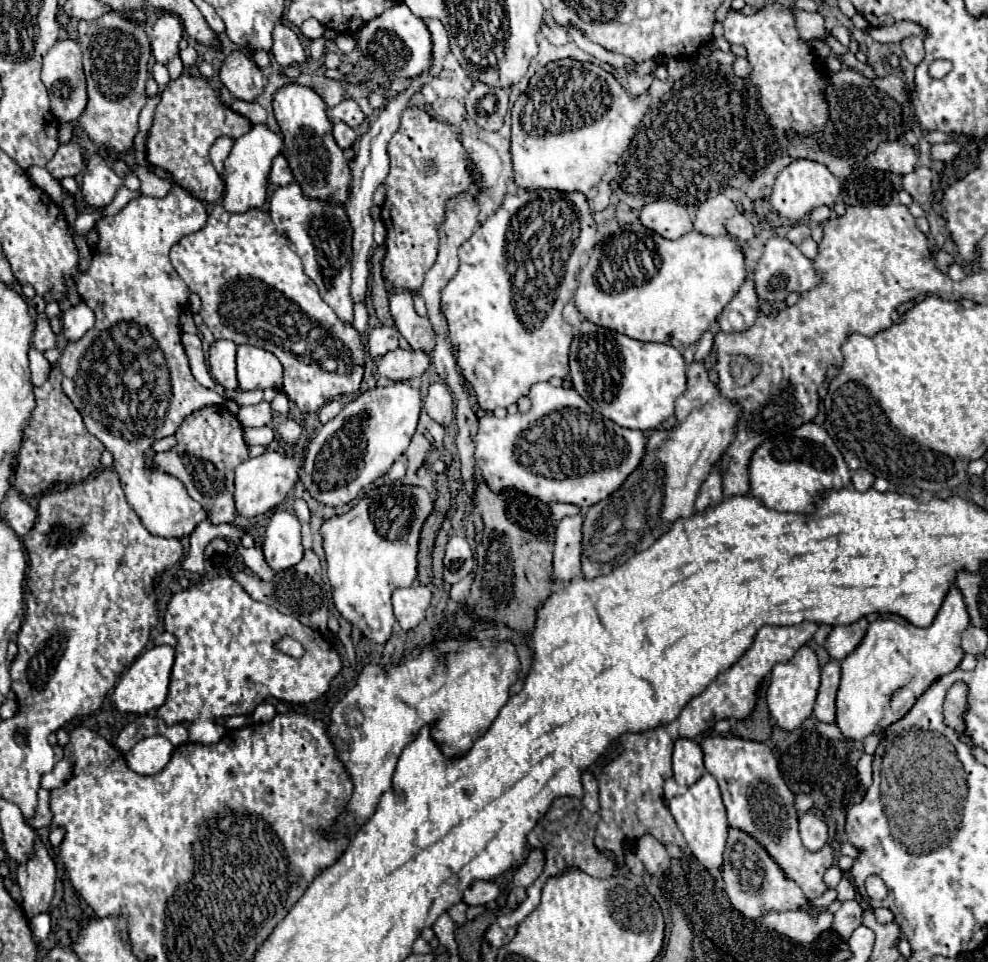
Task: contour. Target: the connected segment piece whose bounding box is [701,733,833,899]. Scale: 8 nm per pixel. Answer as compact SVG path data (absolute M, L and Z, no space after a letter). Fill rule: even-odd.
M717 733L705 737L701 741L701 749L705 753L707 771L719 783L723 803L727 807L729 825L737 827L737 829L745 829L747 833L753 833L753 837L757 837L757 841L761 841L761 845L765 845L765 849L769 849L769 855L781 865L781 869L785 869L785 873L789 873L789 877L793 877L793 881L803 889L805 897L813 899L813 897L823 895L827 891L827 887L823 883L823 875L833 865L831 845L827 843L817 853L809 853L801 845L799 831L797 831L797 811L795 811L795 801L793 801L795 795L789 793L789 787L785 785L785 781L781 781L781 773L777 769L777 761L775 761L771 749L765 743L759 743L759 741L747 741L747 739L741 739L741 737L725 737L725 735L717 735Z

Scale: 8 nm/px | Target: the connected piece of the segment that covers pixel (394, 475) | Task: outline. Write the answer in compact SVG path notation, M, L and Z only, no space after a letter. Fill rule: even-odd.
M399 457L399 459L393 463L393 467L389 469L387 479L395 483L395 481L399 481L403 475L405 475L405 457Z

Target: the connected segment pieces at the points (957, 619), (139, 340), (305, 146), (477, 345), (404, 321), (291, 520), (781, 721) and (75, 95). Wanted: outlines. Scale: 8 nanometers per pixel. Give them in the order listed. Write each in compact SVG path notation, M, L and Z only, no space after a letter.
M957 585L947 593L931 627L921 629L903 619L879 617L867 629L861 645L841 663L835 723L847 741L887 729L899 721L933 681L957 669L963 659L961 635L969 627L969 615Z
M173 185L163 199L137 197L131 199L117 215L97 221L99 245L95 249L91 267L77 279L81 301L95 313L95 327L75 343L67 343L59 367L63 371L63 393L71 399L83 417L91 435L95 435L115 459L115 471L127 501L143 521L143 525L161 537L189 535L201 521L207 519L203 507L189 497L185 485L167 473L159 473L147 465L147 451L157 439L175 435L183 419L207 405L221 405L225 401L217 391L201 387L191 375L185 349L181 345L179 315L189 299L189 287L179 277L169 261L169 249L187 233L195 233L205 225L207 209L199 199L179 185Z
M289 83L277 89L277 93L273 95L273 111L285 137L283 155L287 157L289 167L293 169L295 181L305 189L305 195L313 199L345 203L351 185L349 159L333 139L333 125L325 113L327 105L323 97L311 87Z
M519 191L513 195L505 195L503 203L495 213L491 213L479 227L473 231L473 235L459 247L459 269L455 277L445 285L441 291L441 311L447 319L447 333L451 341L451 351L455 355L455 361L465 377L465 381L473 387L477 403L481 409L495 411L497 407L509 407L511 403L517 403L521 395L529 395L529 387L539 381L549 381L551 377L565 377L569 373L569 345L573 339L573 327L563 319L561 311L563 305L571 301L577 289L577 273L581 269L581 255L589 253L595 247L595 219L593 211L587 203L587 197L579 191L569 193L569 201L577 205L577 213L581 213L581 237L577 237L577 249L573 249L573 257L569 257L569 265L565 265L565 281L561 281L561 293L557 293L557 305L549 309L549 317L537 325L537 329L529 329L529 325L521 325L517 321L517 313L513 313L513 297L509 297L509 277L505 277L505 229L509 229L509 217L521 209L529 201L529 193Z
M395 291L389 295L389 307L399 333L409 341L415 351L431 353L435 347L435 331L427 317L421 317L413 309L413 297L409 291Z
M275 511L271 515L263 539L263 555L273 571L289 569L301 561L301 523L293 513Z
M809 645L801 647L791 661L773 667L771 683L767 689L767 707L777 727L781 727L783 731L795 731L813 713L813 705L819 689L819 673L821 667L817 663L817 655Z
M63 39L57 41L53 49L43 57L43 73L41 79L49 91L51 99L51 113L59 119L59 123L73 123L81 117L87 105L87 85L85 85L85 73L81 65L81 49L77 41Z

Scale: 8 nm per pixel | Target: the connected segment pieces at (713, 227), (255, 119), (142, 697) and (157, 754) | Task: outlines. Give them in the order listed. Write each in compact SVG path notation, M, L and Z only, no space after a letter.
M715 195L709 197L697 211L695 217L695 229L705 233L705 235L721 235L723 231L723 221L727 217L733 217L737 213L737 205L731 197L727 195Z
M235 99L233 103L231 103L231 109L233 111L237 111L237 113L241 113L243 117L247 117L253 125L261 125L265 119L267 119L267 115L265 115L265 109L257 103L257 101L239 101L239 99Z
M157 645L145 649L133 665L123 673L121 681L115 685L111 693L111 703L115 709L125 711L125 713L139 713L145 715L165 703L167 691L169 691L169 669L173 667L173 657L175 649L169 645Z
M155 735L139 741L127 755L127 765L141 775L155 775L159 773L171 759L173 745L167 737Z

